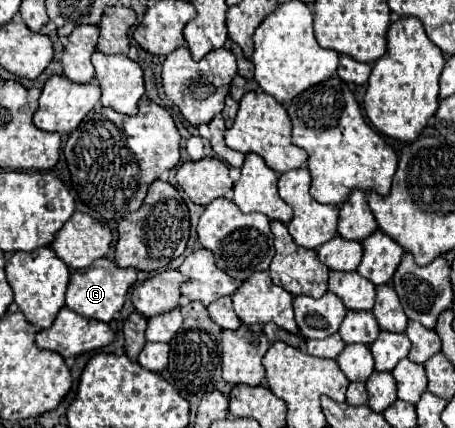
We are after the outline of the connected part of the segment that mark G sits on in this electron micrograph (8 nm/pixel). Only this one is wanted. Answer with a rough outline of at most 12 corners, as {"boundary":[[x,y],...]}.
{"boundary":[[107,257],[71,275],[65,305],[109,323],[135,269]]}

